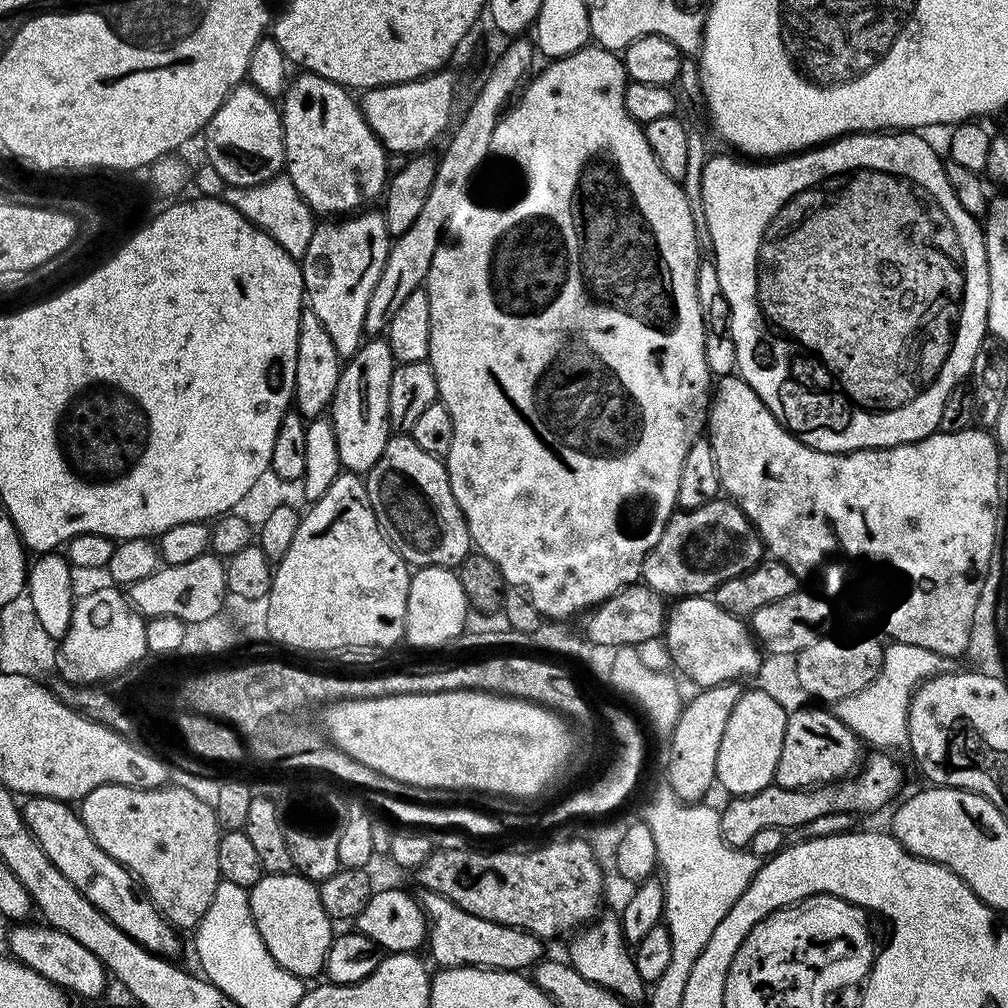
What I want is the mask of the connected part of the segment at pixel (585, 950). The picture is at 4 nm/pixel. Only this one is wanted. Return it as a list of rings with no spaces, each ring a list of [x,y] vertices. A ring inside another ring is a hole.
[[[601,915],[576,935],[571,937],[573,940],[568,944],[566,960],[574,970],[578,970],[578,974],[582,974],[582,978],[586,978],[586,982],[594,982],[614,995],[621,996],[626,1002],[640,1000],[643,996],[645,999],[644,979],[642,974],[638,974],[633,949],[624,941],[622,926],[615,915]],[[580,934],[581,936],[576,936]]]

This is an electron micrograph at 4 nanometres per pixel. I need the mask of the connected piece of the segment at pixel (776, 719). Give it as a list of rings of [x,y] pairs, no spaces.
[[[759,686],[753,687],[753,692],[741,691],[734,710],[730,710],[716,759],[716,782],[726,786],[731,797],[758,794],[758,790],[773,787],[787,721],[788,713]]]

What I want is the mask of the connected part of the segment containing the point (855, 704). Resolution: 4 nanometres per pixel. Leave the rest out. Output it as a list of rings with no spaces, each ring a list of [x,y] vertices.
[[[889,641],[884,647],[882,666],[874,682],[855,694],[835,701],[832,711],[852,733],[867,745],[870,743],[871,747],[878,750],[898,748],[901,752],[905,751],[909,744],[909,704],[913,694],[929,677],[951,672],[953,668],[954,660],[951,656],[943,656],[913,643]]]

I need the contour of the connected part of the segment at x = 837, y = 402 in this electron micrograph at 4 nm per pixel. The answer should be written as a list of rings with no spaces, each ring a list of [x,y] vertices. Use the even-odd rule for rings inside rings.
[[[888,130],[888,131],[885,131],[885,132],[884,132],[884,133],[883,133],[883,134],[881,134],[881,133],[879,133],[879,132],[862,132],[862,133],[859,133],[859,134],[853,134],[853,135],[851,135],[851,136],[842,136],[842,137],[840,137],[840,139],[839,139],[839,140],[830,140],[830,141],[828,141],[828,143],[827,143],[827,144],[822,144],[822,145],[819,145],[819,146],[817,146],[817,147],[814,147],[814,148],[810,148],[810,149],[807,149],[807,150],[805,150],[805,151],[803,151],[803,152],[797,152],[797,153],[795,153],[795,154],[789,154],[789,155],[786,155],[786,156],[782,156],[782,157],[779,157],[779,158],[776,158],[776,159],[773,159],[773,160],[772,160],[772,161],[771,161],[771,162],[749,162],[749,161],[748,161],[748,160],[747,160],[747,159],[744,159],[744,158],[741,158],[741,157],[740,157],[740,156],[739,156],[739,155],[736,155],[736,154],[728,154],[728,155],[732,155],[732,156],[712,156],[712,157],[710,157],[710,158],[709,158],[709,160],[708,160],[708,161],[706,161],[706,162],[705,162],[705,164],[704,164],[704,169],[702,169],[702,170],[701,170],[701,172],[700,172],[700,196],[701,196],[701,198],[702,198],[702,199],[704,199],[704,220],[703,220],[703,216],[702,216],[702,224],[703,224],[703,227],[704,227],[704,224],[705,224],[705,226],[706,226],[706,227],[708,227],[708,236],[709,236],[709,238],[710,238],[710,239],[712,239],[712,252],[713,252],[713,254],[712,254],[712,253],[711,253],[711,255],[712,255],[712,256],[713,256],[713,257],[714,257],[714,263],[715,263],[715,266],[716,266],[716,269],[717,269],[717,270],[718,270],[718,282],[722,282],[722,294],[723,294],[723,295],[724,295],[724,297],[725,297],[725,298],[726,298],[726,302],[727,302],[727,303],[728,303],[728,330],[729,330],[729,332],[731,332],[731,334],[732,334],[732,337],[733,337],[733,338],[734,338],[734,350],[735,350],[735,351],[736,351],[736,366],[737,366],[737,369],[738,369],[738,374],[739,374],[739,375],[740,375],[740,377],[741,377],[741,378],[743,378],[743,379],[744,379],[744,381],[746,381],[746,383],[748,383],[748,384],[749,384],[749,386],[751,386],[751,387],[752,387],[752,389],[753,389],[753,390],[754,390],[754,394],[758,394],[758,398],[759,398],[759,399],[760,399],[760,400],[761,400],[761,401],[762,401],[762,403],[763,403],[763,404],[765,404],[765,406],[767,406],[767,408],[768,408],[768,409],[769,409],[769,410],[771,410],[771,411],[772,411],[772,413],[774,413],[774,415],[775,415],[775,416],[776,416],[776,418],[777,418],[777,420],[779,420],[779,421],[780,421],[780,423],[781,423],[781,424],[783,424],[783,425],[784,425],[784,427],[785,427],[785,428],[787,428],[787,429],[788,429],[788,431],[789,431],[789,432],[791,432],[791,433],[792,433],[792,435],[793,435],[793,436],[796,436],[796,437],[798,437],[798,439],[800,439],[800,440],[801,440],[801,441],[802,441],[802,442],[803,442],[803,443],[804,443],[804,444],[805,444],[805,445],[806,445],[806,446],[810,446],[810,447],[811,447],[811,448],[813,448],[813,449],[814,449],[814,450],[818,450],[818,451],[819,451],[819,452],[842,452],[842,453],[845,453],[845,452],[863,452],[863,451],[864,451],[864,449],[865,449],[865,448],[893,448],[893,447],[894,447],[894,446],[898,446],[898,445],[899,445],[899,444],[913,444],[913,443],[914,443],[914,442],[918,442],[918,441],[919,441],[919,440],[921,440],[921,439],[922,439],[922,438],[926,438],[926,437],[927,437],[927,436],[930,436],[930,435],[932,435],[932,433],[933,433],[933,432],[935,432],[935,431],[937,431],[937,429],[939,429],[939,427],[940,427],[940,419],[941,419],[941,418],[942,418],[942,405],[944,405],[944,403],[946,403],[946,397],[947,397],[947,396],[948,396],[948,395],[950,395],[950,390],[954,390],[954,386],[958,386],[958,385],[959,385],[959,384],[963,384],[963,383],[965,383],[965,381],[967,381],[967,380],[968,380],[968,379],[969,379],[969,376],[970,376],[970,373],[971,373],[971,370],[972,370],[972,367],[973,367],[973,366],[974,366],[974,358],[975,358],[975,357],[976,357],[976,355],[977,355],[977,354],[978,354],[978,350],[979,350],[979,349],[980,349],[980,343],[981,343],[981,342],[982,342],[982,341],[984,341],[984,339],[985,339],[985,338],[986,338],[986,337],[987,337],[987,336],[988,336],[988,335],[989,335],[989,330],[988,330],[988,303],[989,303],[989,302],[990,302],[990,282],[989,282],[989,281],[988,281],[988,271],[987,271],[987,270],[986,270],[986,250],[985,250],[985,249],[984,249],[984,233],[983,233],[983,231],[982,231],[982,228],[981,228],[981,225],[980,225],[980,224],[979,224],[979,223],[978,223],[978,220],[977,220],[977,217],[975,217],[975,216],[971,216],[971,215],[970,215],[970,213],[968,213],[968,211],[966,211],[966,210],[965,210],[965,208],[964,208],[964,207],[963,207],[963,206],[962,206],[962,202],[958,202],[958,198],[957,198],[957,197],[956,197],[956,195],[955,195],[955,194],[954,194],[954,190],[953,190],[953,189],[952,189],[952,187],[951,187],[951,186],[950,186],[950,182],[949,182],[949,181],[948,181],[948,175],[947,175],[947,174],[946,174],[946,170],[945,170],[945,169],[944,169],[944,165],[945,165],[945,161],[944,161],[944,160],[943,160],[943,159],[942,159],[942,156],[941,156],[941,160],[940,160],[940,156],[939,156],[939,154],[938,154],[938,153],[936,153],[936,152],[935,152],[935,150],[934,150],[934,149],[932,149],[932,148],[931,148],[931,146],[930,146],[930,145],[928,145],[928,144],[927,144],[927,142],[926,142],[926,141],[924,141],[924,140],[923,140],[923,138],[922,138],[922,137],[920,137],[920,136],[923,136],[923,135],[920,135],[920,134],[917,134],[917,133],[916,133],[916,132],[915,132],[915,131],[912,131],[912,130]]]

